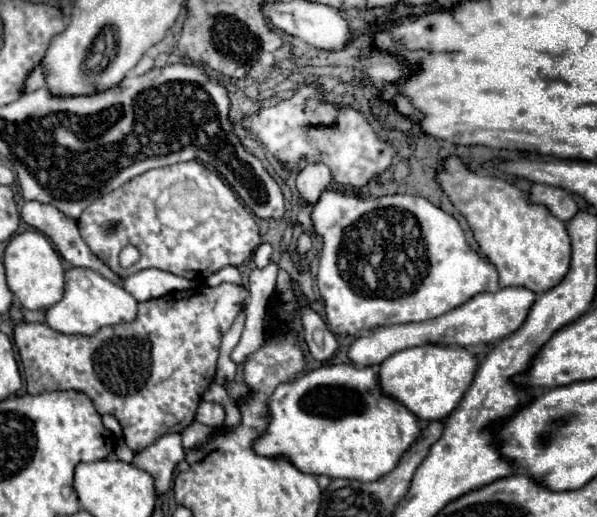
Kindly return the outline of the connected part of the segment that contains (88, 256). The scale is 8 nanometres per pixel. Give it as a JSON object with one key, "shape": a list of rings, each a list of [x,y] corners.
{"shape":[[[27,202],[27,206],[23,206],[21,218],[35,230],[43,232],[47,238],[53,240],[53,244],[57,246],[57,250],[61,252],[61,256],[73,264],[73,266],[83,266],[83,268],[91,268],[99,274],[103,274],[105,278],[123,284],[123,280],[119,280],[119,276],[107,268],[85,244],[85,240],[79,234],[77,222],[67,218],[65,214],[61,214],[55,206],[51,204],[43,204],[43,202]]]}

